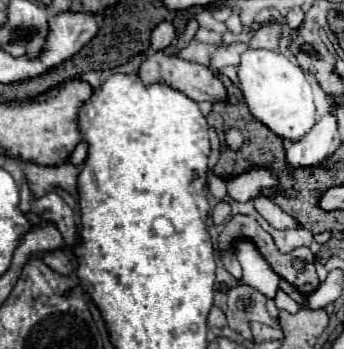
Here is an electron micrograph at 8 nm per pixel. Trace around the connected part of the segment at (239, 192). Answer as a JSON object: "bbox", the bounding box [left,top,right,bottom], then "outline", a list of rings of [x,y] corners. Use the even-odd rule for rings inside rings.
{"bbox":[228,168,274,202],"outline":[[[252,168],[246,176],[236,176],[228,182],[228,196],[236,202],[248,202],[260,194],[262,188],[270,188],[274,184],[274,176],[266,172],[266,168]]]}

